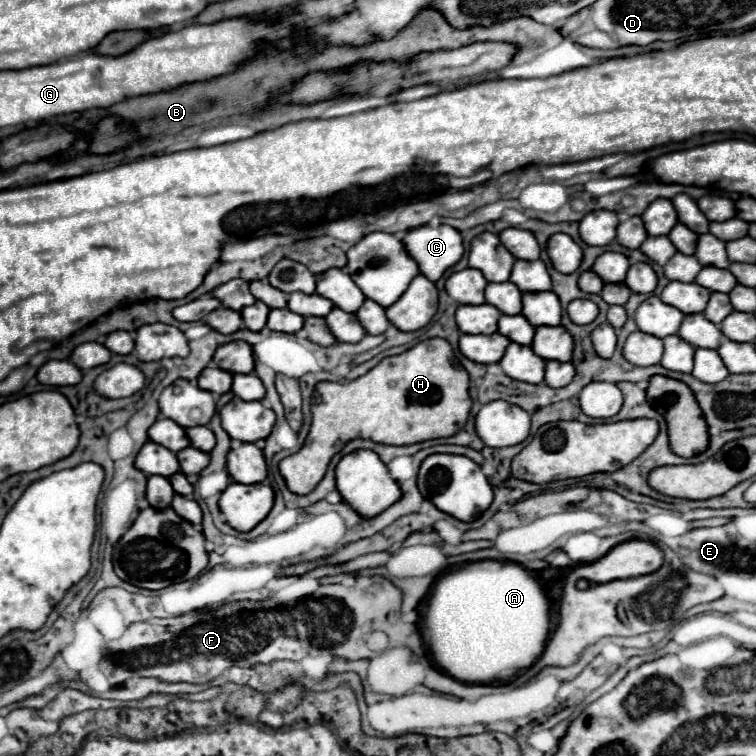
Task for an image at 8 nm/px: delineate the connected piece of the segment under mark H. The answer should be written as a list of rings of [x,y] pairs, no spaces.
[[[440,337],[426,339],[400,355],[384,357],[374,369],[370,369],[366,375],[354,381],[348,381],[348,383],[322,381],[316,385],[312,397],[314,397],[312,399],[312,427],[310,427],[308,439],[298,453],[280,461],[280,473],[286,479],[288,489],[298,495],[310,493],[322,481],[330,459],[338,453],[338,439],[342,443],[348,443],[352,439],[362,437],[362,439],[372,439],[376,443],[386,443],[386,445],[414,445],[428,439],[448,437],[464,427],[468,419],[468,411],[472,407],[470,395],[468,395],[468,373],[458,363],[452,351],[452,345]]]

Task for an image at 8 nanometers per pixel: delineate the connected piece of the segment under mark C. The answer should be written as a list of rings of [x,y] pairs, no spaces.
[[[422,225],[410,229],[402,241],[408,253],[418,261],[420,273],[430,281],[438,281],[444,271],[456,265],[464,255],[462,235],[450,225]]]

